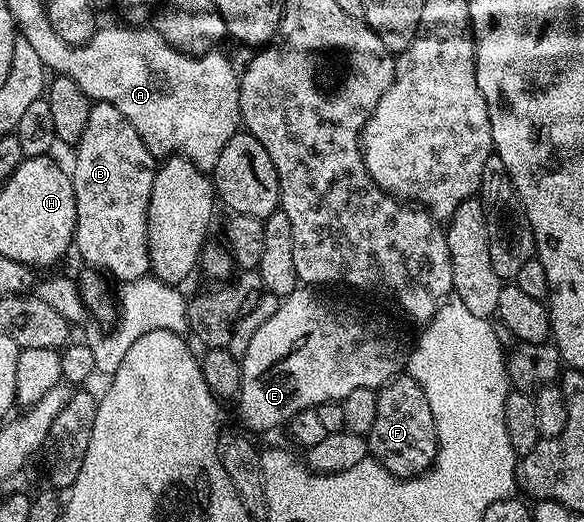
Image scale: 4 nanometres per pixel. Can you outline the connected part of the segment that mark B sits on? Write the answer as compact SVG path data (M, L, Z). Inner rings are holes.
M93 102L86 120L86 132L75 143L76 159L70 165L74 208L76 209L75 253L80 253L85 267L100 271L109 279L117 278L120 284L145 277L148 268L148 205L150 188L154 188L154 176L158 169L157 159L142 144L142 136L134 132L134 124L109 102Z

